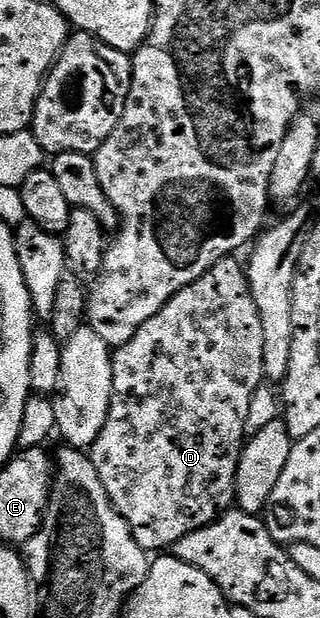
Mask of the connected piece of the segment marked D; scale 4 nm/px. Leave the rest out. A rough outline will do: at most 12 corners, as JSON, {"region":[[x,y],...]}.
{"region":[[217,261],[111,357],[89,448],[148,553],[232,510],[265,329]]}

